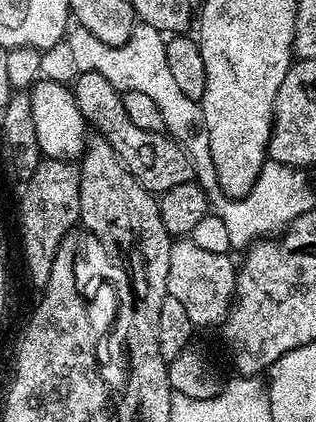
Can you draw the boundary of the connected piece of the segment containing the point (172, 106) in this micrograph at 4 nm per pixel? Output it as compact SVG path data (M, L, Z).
M138 24L121 46L102 44L96 36L90 36L84 28L73 25L66 34L66 47L79 73L94 72L111 82L120 92L150 96L150 100L162 114L162 124L168 137L173 138L188 154L192 173L205 194L212 196L219 189L214 160L210 156L210 136L206 132L206 116L202 116L199 101L187 98L177 87L166 60L166 38L159 30Z

